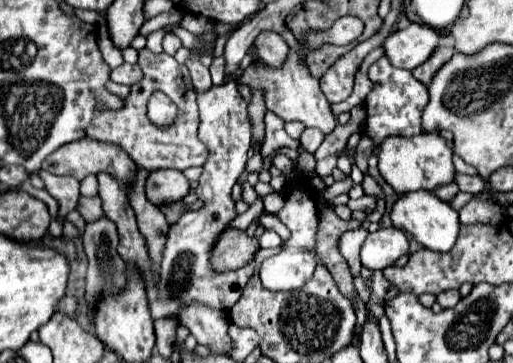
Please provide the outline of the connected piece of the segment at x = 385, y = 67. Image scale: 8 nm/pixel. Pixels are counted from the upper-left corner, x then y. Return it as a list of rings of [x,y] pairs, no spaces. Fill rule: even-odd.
[[[381,57],[369,67],[369,79],[373,81],[373,89],[369,91],[365,99],[365,111],[367,111],[367,125],[365,133],[373,137],[375,145],[381,145],[381,141],[389,135],[417,135],[421,133],[421,111],[429,101],[427,87],[419,83],[411,71],[395,69],[389,59]]]

